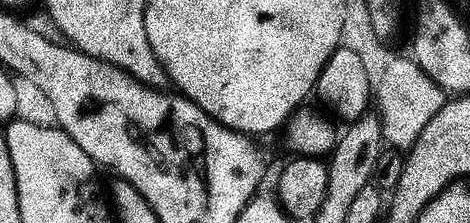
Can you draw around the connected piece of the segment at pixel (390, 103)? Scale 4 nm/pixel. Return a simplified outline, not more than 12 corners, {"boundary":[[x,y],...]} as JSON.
{"boundary":[[411,57],[376,82],[384,141],[412,149],[446,95]]}

